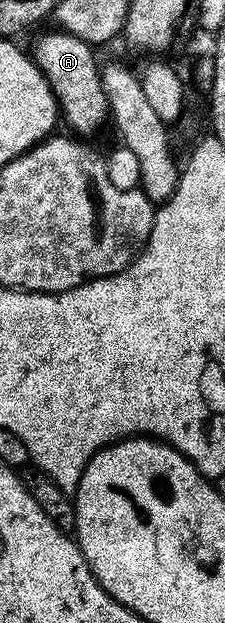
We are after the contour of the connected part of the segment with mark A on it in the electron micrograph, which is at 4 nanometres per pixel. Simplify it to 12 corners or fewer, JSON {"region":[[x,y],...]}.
{"region":[[58,29],[33,50],[76,136],[109,119],[96,48]]}

